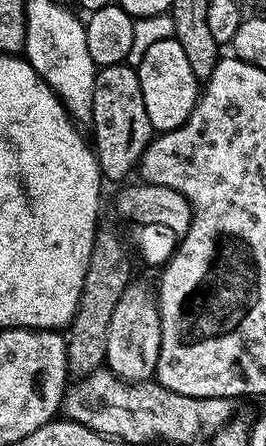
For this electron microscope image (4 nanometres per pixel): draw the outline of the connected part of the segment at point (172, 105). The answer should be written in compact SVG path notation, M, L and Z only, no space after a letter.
M165 36L150 43L135 72L142 84L142 100L146 104L146 116L150 116L153 131L173 130L191 116L198 97L198 79L186 60L186 51L176 38Z

